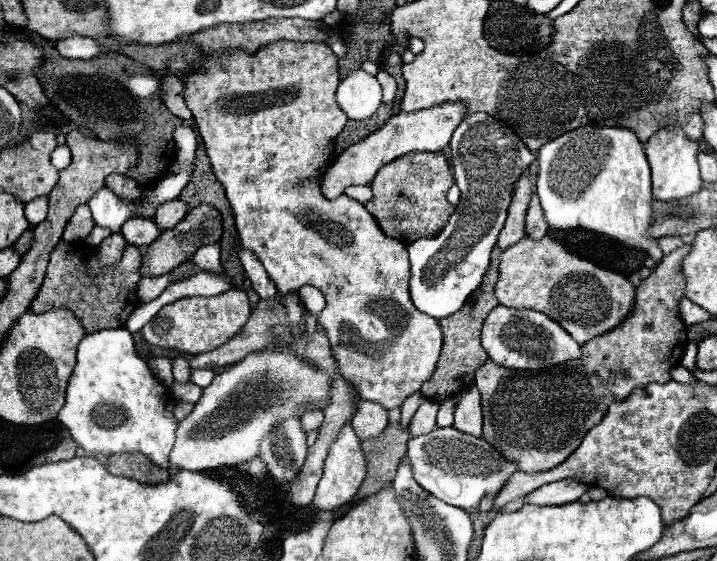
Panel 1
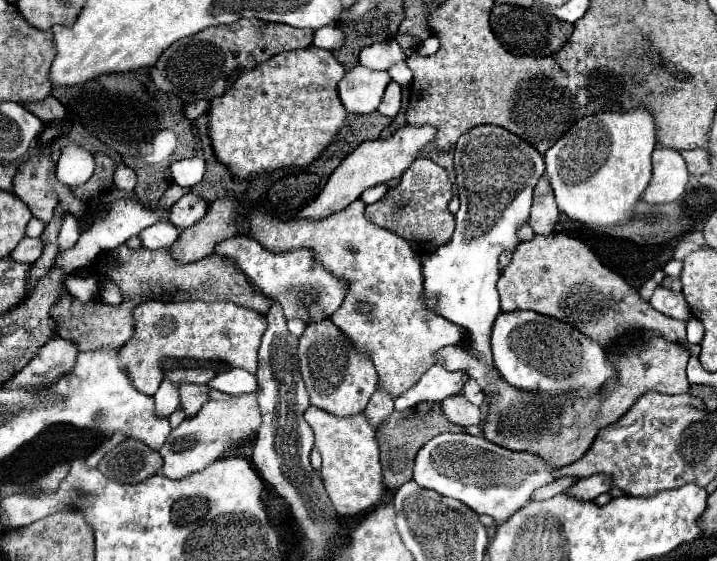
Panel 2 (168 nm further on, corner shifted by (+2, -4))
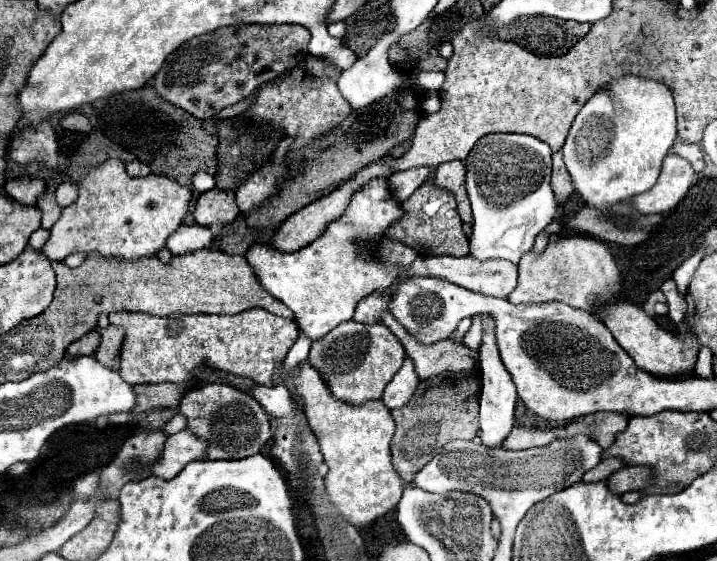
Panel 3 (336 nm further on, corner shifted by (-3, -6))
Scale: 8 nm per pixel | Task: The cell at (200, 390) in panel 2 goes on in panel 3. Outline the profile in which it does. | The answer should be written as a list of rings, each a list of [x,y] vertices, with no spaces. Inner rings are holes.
[[[210,383],[210,385],[190,389],[184,393],[178,411],[188,419],[188,429],[208,443],[208,459],[244,459],[248,455],[258,453],[272,435],[270,433],[270,417],[264,411],[264,407],[260,407],[260,403],[256,399],[252,399],[248,393],[234,389],[230,385]]]

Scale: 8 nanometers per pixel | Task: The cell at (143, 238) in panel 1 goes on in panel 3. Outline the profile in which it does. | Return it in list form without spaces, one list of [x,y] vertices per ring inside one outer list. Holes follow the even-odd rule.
[[[180,225],[166,241],[172,255],[182,255],[196,249],[208,249],[214,241],[214,233],[200,225]]]

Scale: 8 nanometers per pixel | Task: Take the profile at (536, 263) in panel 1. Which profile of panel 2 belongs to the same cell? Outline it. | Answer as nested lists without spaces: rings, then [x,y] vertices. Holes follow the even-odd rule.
[[[565,233],[535,235],[531,241],[523,241],[513,251],[509,267],[501,271],[497,291],[501,295],[503,311],[531,309],[541,315],[551,315],[577,327],[591,339],[595,337],[601,345],[611,343],[615,337],[631,329],[647,329],[683,345],[695,357],[701,353],[701,345],[691,345],[687,341],[687,323],[655,311],[651,303],[639,297],[637,289],[627,285],[621,275],[607,269],[585,241]]]

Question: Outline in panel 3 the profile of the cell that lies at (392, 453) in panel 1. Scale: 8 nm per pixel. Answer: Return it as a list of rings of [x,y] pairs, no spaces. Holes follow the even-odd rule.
[[[458,371],[444,373],[426,381],[420,381],[412,399],[392,411],[396,421],[396,433],[390,443],[392,465],[396,473],[412,483],[414,471],[420,471],[432,457],[434,447],[442,447],[452,439],[474,439],[478,433],[478,397],[480,397],[480,373]]]

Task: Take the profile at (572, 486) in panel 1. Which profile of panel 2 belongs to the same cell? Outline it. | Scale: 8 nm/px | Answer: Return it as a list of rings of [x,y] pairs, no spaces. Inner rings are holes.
[[[591,475],[587,479],[579,479],[565,493],[571,497],[577,497],[577,499],[593,501],[595,497],[599,497],[601,493],[607,493],[609,489],[611,489],[611,477],[609,475]]]

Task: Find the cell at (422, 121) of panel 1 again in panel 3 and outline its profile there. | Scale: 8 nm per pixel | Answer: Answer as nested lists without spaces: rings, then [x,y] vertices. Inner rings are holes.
[[[380,157],[380,159],[376,159],[374,163],[368,163],[366,167],[362,167],[360,171],[356,171],[348,181],[344,181],[340,187],[336,187],[336,191],[332,191],[332,195],[326,195],[326,197],[322,197],[322,199],[318,199],[318,201],[306,205],[306,207],[300,209],[298,213],[290,215],[290,217],[282,223],[282,227],[278,229],[278,235],[274,237],[272,245],[274,245],[276,249],[280,249],[280,251],[298,251],[300,247],[304,247],[304,245],[312,243],[314,239],[318,239],[318,237],[322,235],[322,231],[324,231],[332,221],[336,221],[336,219],[342,217],[342,213],[346,211],[346,207],[348,207],[348,203],[350,203],[350,197],[352,197],[356,191],[360,191],[360,189],[362,189],[368,181],[372,181],[372,179],[388,179],[388,177],[394,173],[392,167],[386,163],[386,159],[388,159],[388,157]]]

